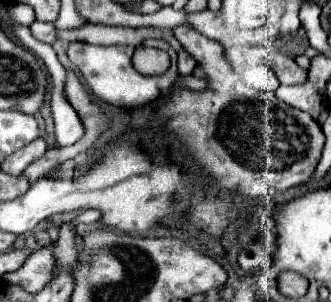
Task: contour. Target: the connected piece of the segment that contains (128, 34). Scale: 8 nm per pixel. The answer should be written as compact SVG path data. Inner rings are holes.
M85 24L77 30L59 30L59 38L69 42L89 42L89 44L129 44L139 46L145 38L161 38L167 40L170 46L178 53L182 46L179 44L171 28L139 28L115 27L102 24Z

